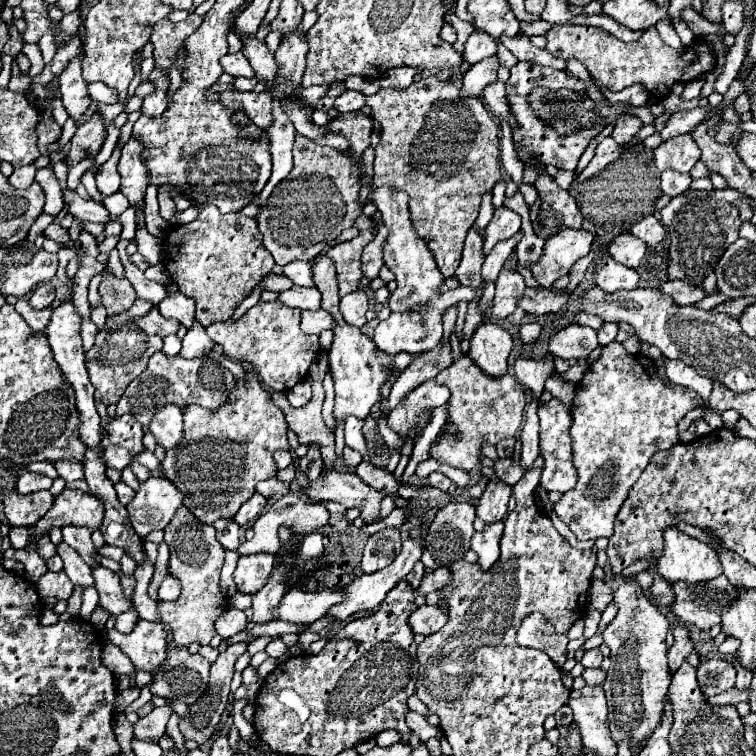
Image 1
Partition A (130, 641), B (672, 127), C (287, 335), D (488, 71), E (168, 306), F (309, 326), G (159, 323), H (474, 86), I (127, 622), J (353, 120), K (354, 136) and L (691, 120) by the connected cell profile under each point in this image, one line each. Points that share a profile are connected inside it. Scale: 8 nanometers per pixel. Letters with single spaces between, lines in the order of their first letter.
A
B L
C
D H
E
F
G
I
J K

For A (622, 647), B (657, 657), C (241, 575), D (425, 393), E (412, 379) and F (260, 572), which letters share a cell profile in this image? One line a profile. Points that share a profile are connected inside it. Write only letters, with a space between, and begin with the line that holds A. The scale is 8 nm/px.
A B
C F
D
E

